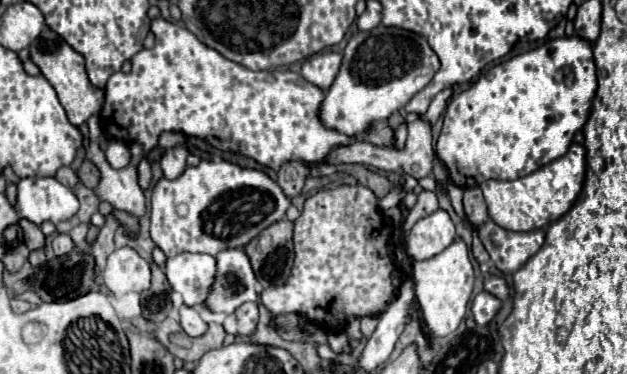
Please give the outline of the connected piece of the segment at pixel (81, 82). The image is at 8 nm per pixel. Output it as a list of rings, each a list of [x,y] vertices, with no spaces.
[[[44,28],[38,36],[38,40],[34,40],[34,44],[30,44],[30,58],[40,68],[44,78],[54,86],[70,124],[80,126],[92,114],[100,112],[100,108],[104,104],[104,90],[98,90],[90,84],[86,70],[84,70],[84,58],[78,52],[74,52],[56,32],[52,32],[50,28]]]

